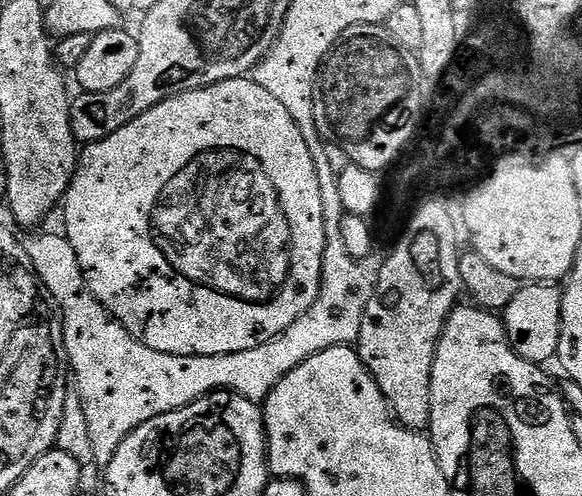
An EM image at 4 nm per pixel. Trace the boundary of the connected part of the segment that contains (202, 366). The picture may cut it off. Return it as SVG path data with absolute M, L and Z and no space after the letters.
M330 215L325 222L325 261L321 271L321 293L316 302L283 334L263 342L259 347L251 350L243 350L226 356L176 356L175 354L163 354L159 350L151 350L151 346L143 346L143 342L136 340L119 323L114 320L112 314L91 294L87 282L83 278L83 270L79 266L79 258L75 258L75 250L71 242L64 234L57 236L53 232L45 232L42 236L33 236L24 241L25 252L31 258L31 266L41 282L47 286L49 293L53 295L53 301L61 314L63 326L63 338L65 339L65 359L68 371L73 372L72 383L75 385L79 398L83 402L83 414L87 416L87 431L91 434L91 454L93 464L104 466L111 462L115 450L143 422L151 422L151 418L159 418L159 414L174 412L180 408L186 408L191 402L195 402L208 392L220 392L228 390L237 392L251 403L264 405L266 398L275 390L275 386L295 366L299 366L307 358L319 354L328 348L356 345L359 338L359 330L363 326L363 314L369 301L369 292L357 292L365 284L365 272L360 263L347 254L343 246L343 234L341 233L341 216Z

